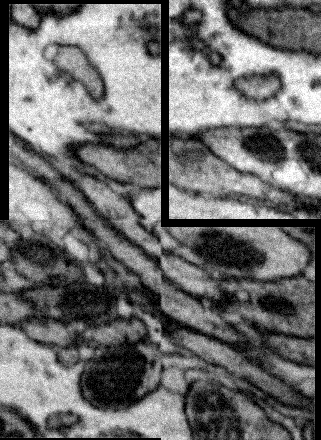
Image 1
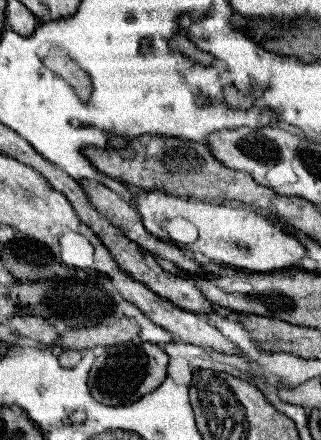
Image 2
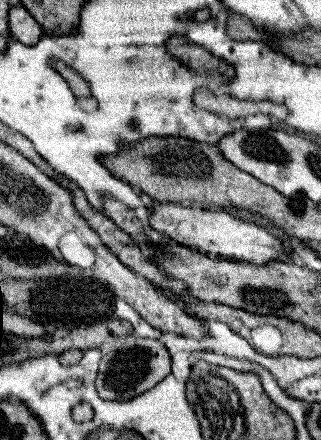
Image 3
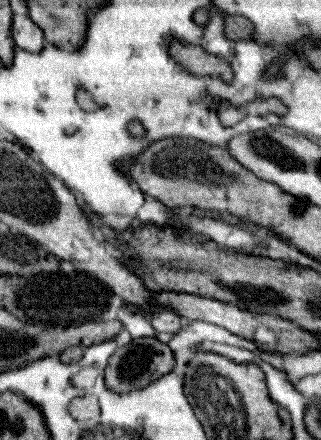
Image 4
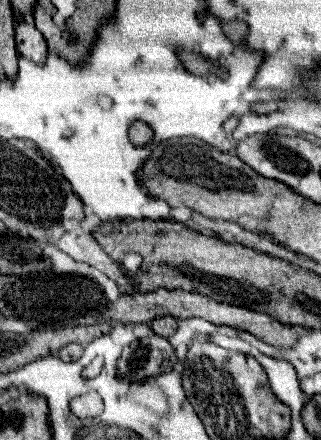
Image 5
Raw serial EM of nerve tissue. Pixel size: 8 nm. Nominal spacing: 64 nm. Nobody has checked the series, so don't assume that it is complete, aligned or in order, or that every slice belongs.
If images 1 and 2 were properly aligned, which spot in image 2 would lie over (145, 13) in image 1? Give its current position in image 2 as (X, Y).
(136, 10)

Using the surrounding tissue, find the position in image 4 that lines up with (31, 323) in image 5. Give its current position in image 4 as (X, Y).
(31, 323)

